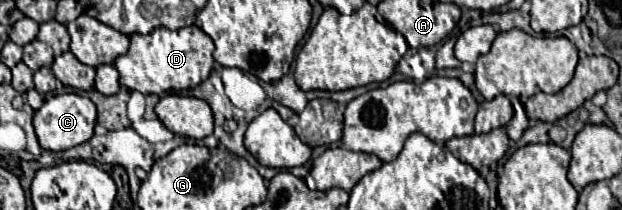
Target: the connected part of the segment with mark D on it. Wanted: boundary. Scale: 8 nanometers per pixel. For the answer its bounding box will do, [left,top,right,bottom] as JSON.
[114,26,214,94]

